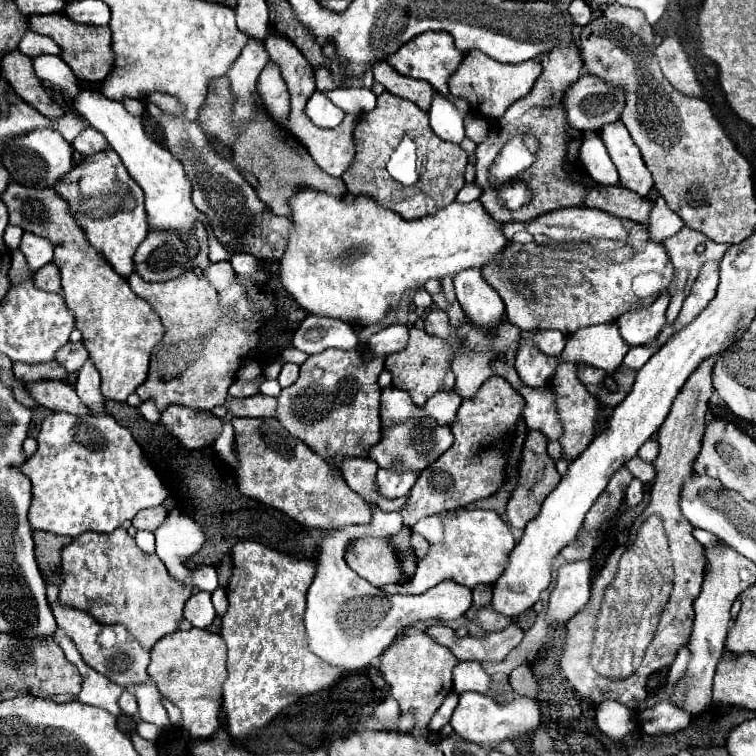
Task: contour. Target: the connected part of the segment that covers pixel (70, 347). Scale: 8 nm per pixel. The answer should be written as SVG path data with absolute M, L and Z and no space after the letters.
M69 341L69 343L65 343L59 351L57 351L57 363L59 365L63 365L69 373L73 373L73 371L79 371L81 367L83 367L83 363L89 359L89 355L87 355L87 349L83 347L83 343L73 343L73 341Z

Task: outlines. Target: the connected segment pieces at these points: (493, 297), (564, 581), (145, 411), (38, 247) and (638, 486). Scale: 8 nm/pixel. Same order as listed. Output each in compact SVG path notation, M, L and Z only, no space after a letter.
M465 269L453 279L453 285L465 317L473 321L477 329L491 331L501 323L505 305L497 291L485 283L481 269Z
M589 561L565 563L559 567L557 583L549 595L545 613L551 625L565 625L589 601L591 573L593 567Z
M141 403L139 407L139 413L149 421L149 423L159 423L159 417L161 413L157 411L157 407L153 403Z
M23 233L19 249L25 255L27 265L29 265L29 269L33 273L53 259L53 245L51 245L51 241L45 239L45 237L33 235L33 233Z
M633 479L631 485L629 485L627 491L625 491L625 503L627 503L629 507L635 507L641 499L643 499L643 483Z

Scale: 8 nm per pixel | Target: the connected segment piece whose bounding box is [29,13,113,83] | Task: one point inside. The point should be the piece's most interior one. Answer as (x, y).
(85, 48)

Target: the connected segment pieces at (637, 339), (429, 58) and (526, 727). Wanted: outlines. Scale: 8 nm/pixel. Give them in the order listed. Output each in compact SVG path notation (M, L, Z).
M661 293L651 305L635 307L631 313L623 313L617 319L617 327L627 345L645 345L655 341L655 335L665 323L665 309L669 295Z
M433 31L433 33L421 33L417 37L413 37L411 41L407 41L401 49L397 49L393 55L385 57L385 63L393 65L393 69L405 77L413 77L413 79L423 79L427 83L431 83L441 95L446 96L457 109L464 115L469 113L469 105L464 99L453 97L448 90L447 79L453 75L453 69L457 69L457 63L461 63L463 53L459 49L455 49L453 45L453 37L449 37L449 33L445 31Z
M461 693L449 725L463 739L469 739L479 745L495 747L497 743L501 743L505 739L517 739L527 733L531 735L539 727L539 719L541 719L541 715L539 715L537 703L529 701L527 697L515 695L515 699L511 703L499 707L499 705L495 705L495 701L491 697L487 697L483 693Z

